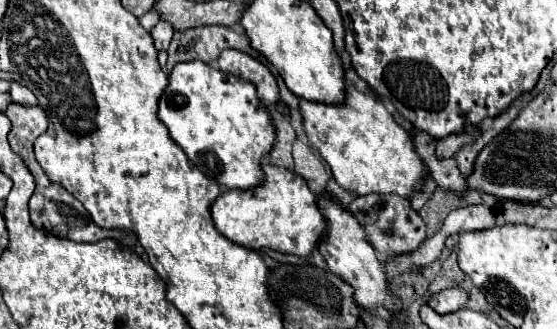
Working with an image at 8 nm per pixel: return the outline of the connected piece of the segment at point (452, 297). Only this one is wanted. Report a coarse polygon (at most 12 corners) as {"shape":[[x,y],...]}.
{"shape":[[463,287],[443,289],[427,299],[437,313],[451,313],[467,303]]}

